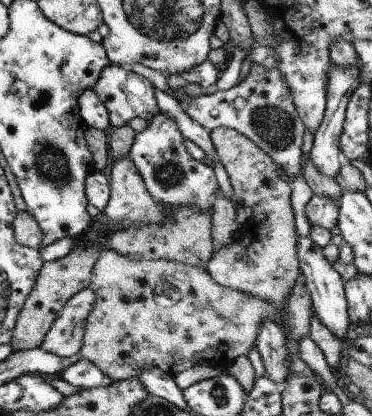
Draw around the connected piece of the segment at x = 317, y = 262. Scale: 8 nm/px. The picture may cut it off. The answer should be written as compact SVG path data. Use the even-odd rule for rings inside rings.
M308 236L304 238L297 237L296 256L298 269L304 275L304 283L312 301L314 316L331 335L343 342L345 340L345 331L347 331L347 325L349 325L350 321L346 312L346 299L341 277L323 257L322 248L317 247Z

